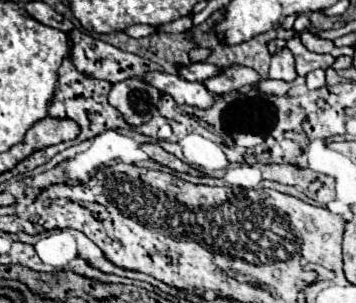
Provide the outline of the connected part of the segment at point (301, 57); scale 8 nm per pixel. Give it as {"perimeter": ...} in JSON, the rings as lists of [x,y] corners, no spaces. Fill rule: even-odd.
{"perimeter":[[[288,38],[288,48],[290,48],[292,54],[296,54],[294,56],[296,58],[296,72],[300,76],[306,76],[308,72],[312,72],[316,68],[328,70],[334,64],[334,56],[330,56],[330,54],[314,54],[308,48],[304,48],[304,44],[300,40],[296,42],[296,38]]]}

